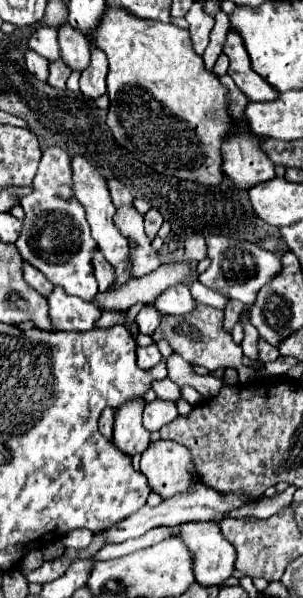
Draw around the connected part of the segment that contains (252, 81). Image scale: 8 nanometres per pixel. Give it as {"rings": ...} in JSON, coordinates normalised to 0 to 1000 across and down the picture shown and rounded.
{"rings":[[[749,55],[749,69],[736,79],[736,89],[756,95],[756,125],[769,129],[776,142],[828,166],[828,169],[908,169],[921,162],[921,152],[881,142],[822,109],[822,92],[809,85],[802,65],[776,55]]]}

